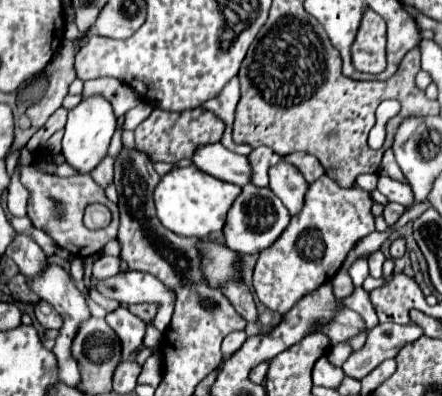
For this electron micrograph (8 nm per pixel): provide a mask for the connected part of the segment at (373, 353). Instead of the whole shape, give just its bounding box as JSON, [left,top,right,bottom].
[342,323,424,379]

